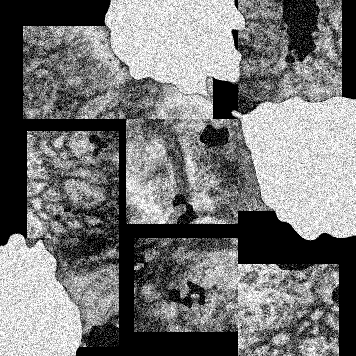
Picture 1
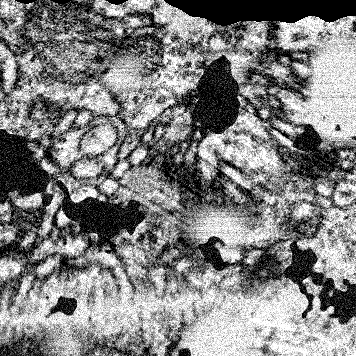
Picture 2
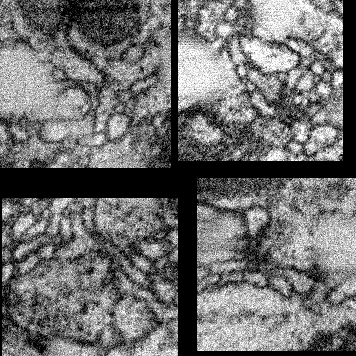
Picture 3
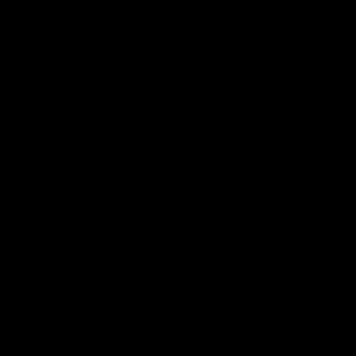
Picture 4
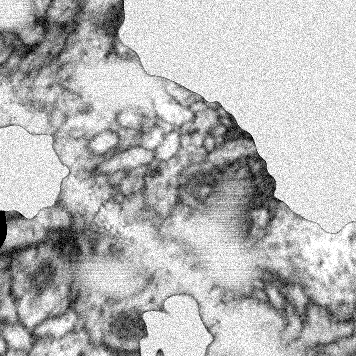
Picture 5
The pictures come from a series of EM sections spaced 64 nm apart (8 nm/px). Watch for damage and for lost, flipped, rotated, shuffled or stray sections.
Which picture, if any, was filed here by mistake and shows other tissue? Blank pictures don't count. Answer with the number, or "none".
none

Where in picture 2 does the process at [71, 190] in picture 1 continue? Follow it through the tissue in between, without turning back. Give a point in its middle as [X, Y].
[297, 110]

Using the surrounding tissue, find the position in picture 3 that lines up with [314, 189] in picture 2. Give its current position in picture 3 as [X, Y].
[288, 137]

